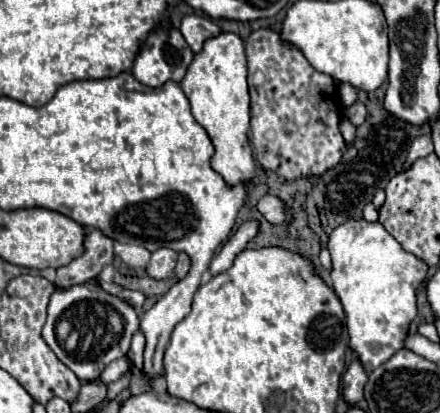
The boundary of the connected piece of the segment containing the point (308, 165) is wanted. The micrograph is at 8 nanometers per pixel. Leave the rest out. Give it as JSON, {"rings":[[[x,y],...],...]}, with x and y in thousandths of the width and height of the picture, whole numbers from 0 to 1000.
{"rings":[[[607,68],[570,77],[557,97],[557,126],[570,228],[566,339],[593,407],[666,436],[707,421],[725,426],[770,397],[789,354],[770,320],[770,228],[761,194],[720,174],[680,121],[643,111],[634,82]]]}

